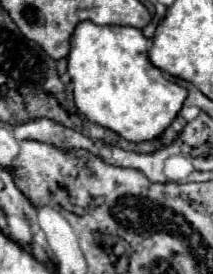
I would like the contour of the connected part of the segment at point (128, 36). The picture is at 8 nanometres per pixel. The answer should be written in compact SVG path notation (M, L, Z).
M80 22L70 40L68 74L74 88L74 104L92 122L118 132L130 142L144 142L156 138L178 116L188 90L170 80L162 70L148 62L148 40L142 30L132 26L98 26L94 22Z

